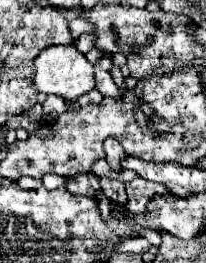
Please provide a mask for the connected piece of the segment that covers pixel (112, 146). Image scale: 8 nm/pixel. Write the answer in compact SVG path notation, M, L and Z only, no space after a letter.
M109 137L109 139L105 139L105 143L103 143L103 149L105 149L105 153L107 153L107 163L111 165L111 169L121 169L121 159L125 159L125 151L123 151L123 147L121 147L121 143L115 139L115 137Z

